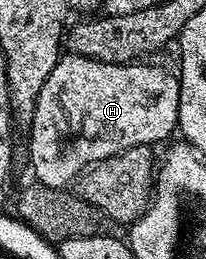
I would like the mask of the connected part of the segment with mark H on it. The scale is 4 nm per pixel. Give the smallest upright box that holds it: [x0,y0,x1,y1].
[28,52,178,187]

